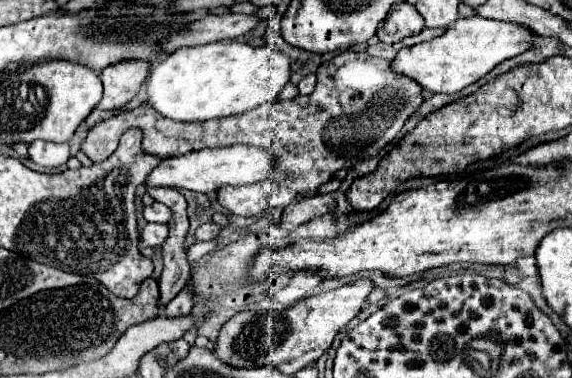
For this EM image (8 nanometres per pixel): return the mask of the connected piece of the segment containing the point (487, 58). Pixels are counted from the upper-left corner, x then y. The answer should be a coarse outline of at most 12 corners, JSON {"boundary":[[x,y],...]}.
{"boundary":[[459,18],[389,66],[455,94],[531,48],[519,24]]}

